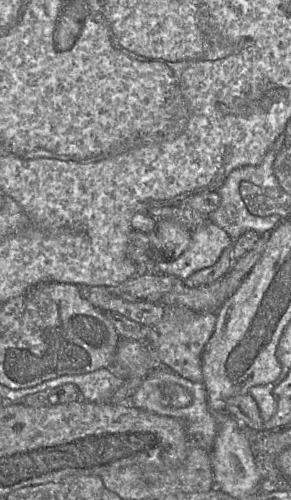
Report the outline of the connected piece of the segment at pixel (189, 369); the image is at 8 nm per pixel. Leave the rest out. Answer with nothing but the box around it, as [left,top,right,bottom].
[146,307,216,382]

